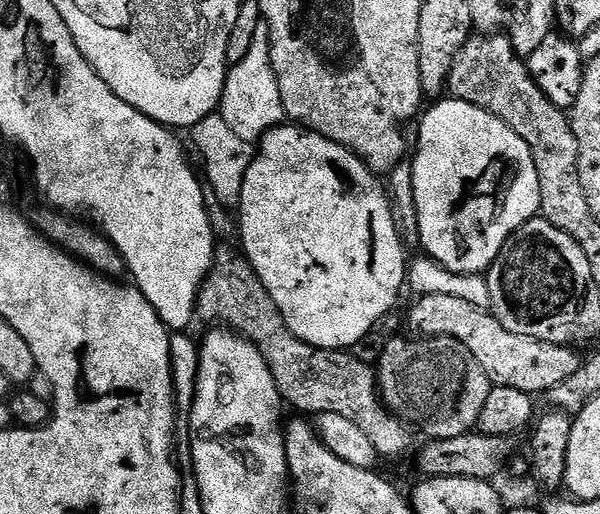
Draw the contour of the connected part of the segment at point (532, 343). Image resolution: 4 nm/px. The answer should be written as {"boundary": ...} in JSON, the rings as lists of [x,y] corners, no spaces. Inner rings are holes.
{"boundary":[[[429,293],[420,295],[419,301],[411,308],[412,333],[420,337],[448,336],[457,338],[481,362],[492,385],[500,388],[512,388],[532,394],[550,393],[561,382],[565,382],[573,374],[577,374],[581,363],[574,347],[566,344],[550,344],[537,338],[529,338],[525,334],[513,334],[513,330],[505,330],[501,322],[486,308],[478,308],[463,298],[451,297],[449,294]]]}

